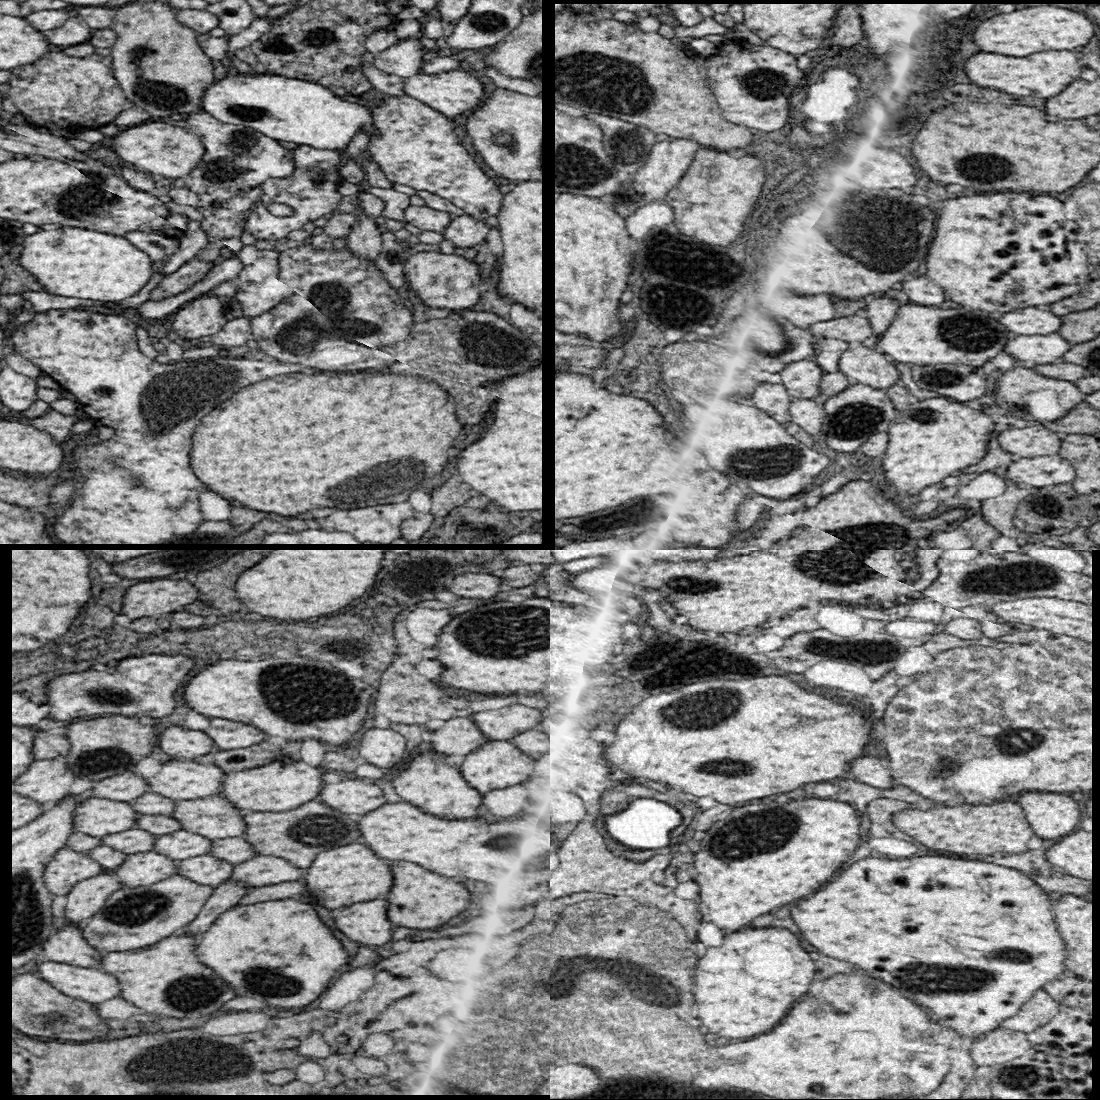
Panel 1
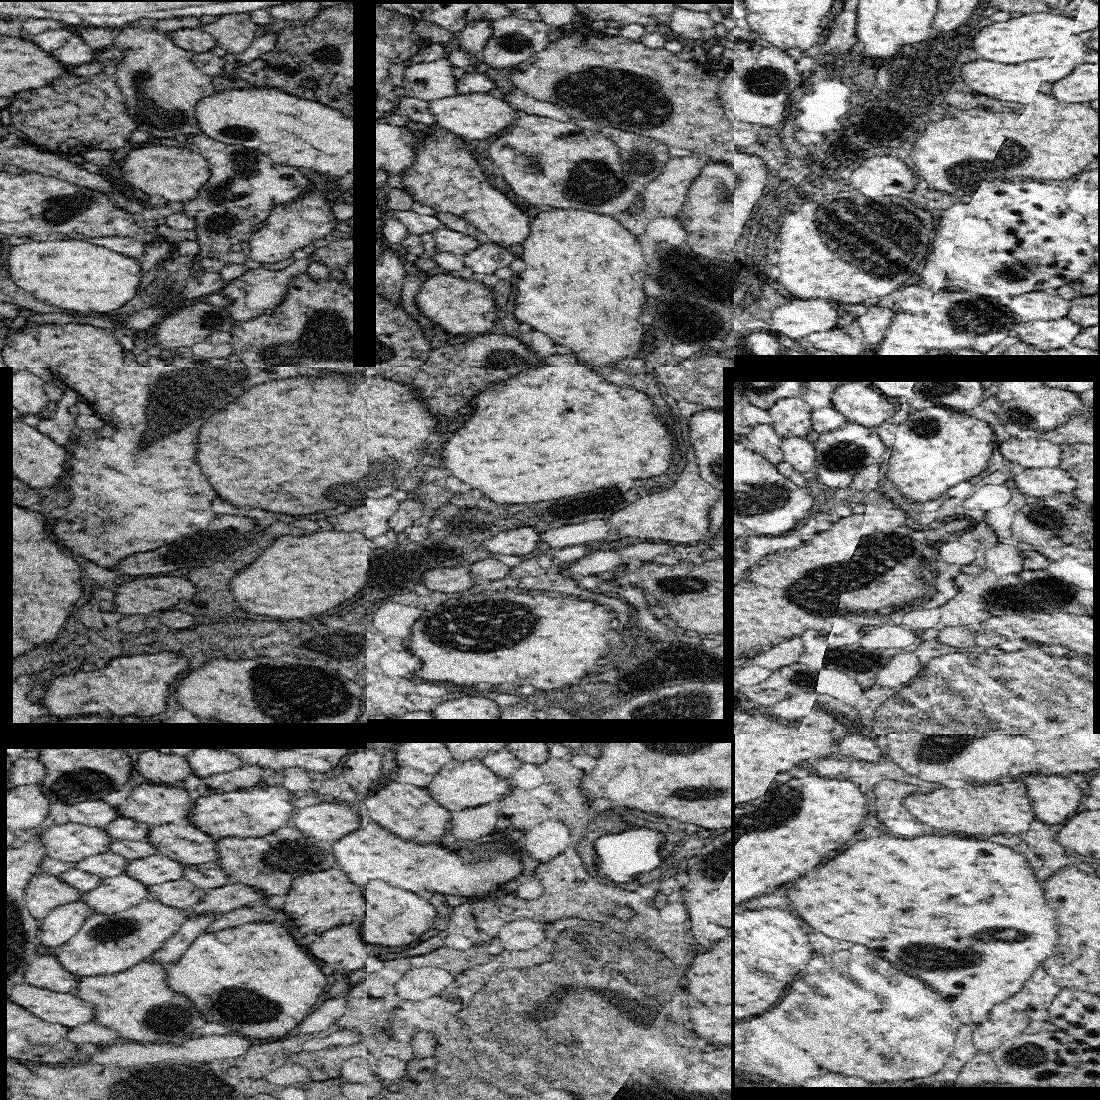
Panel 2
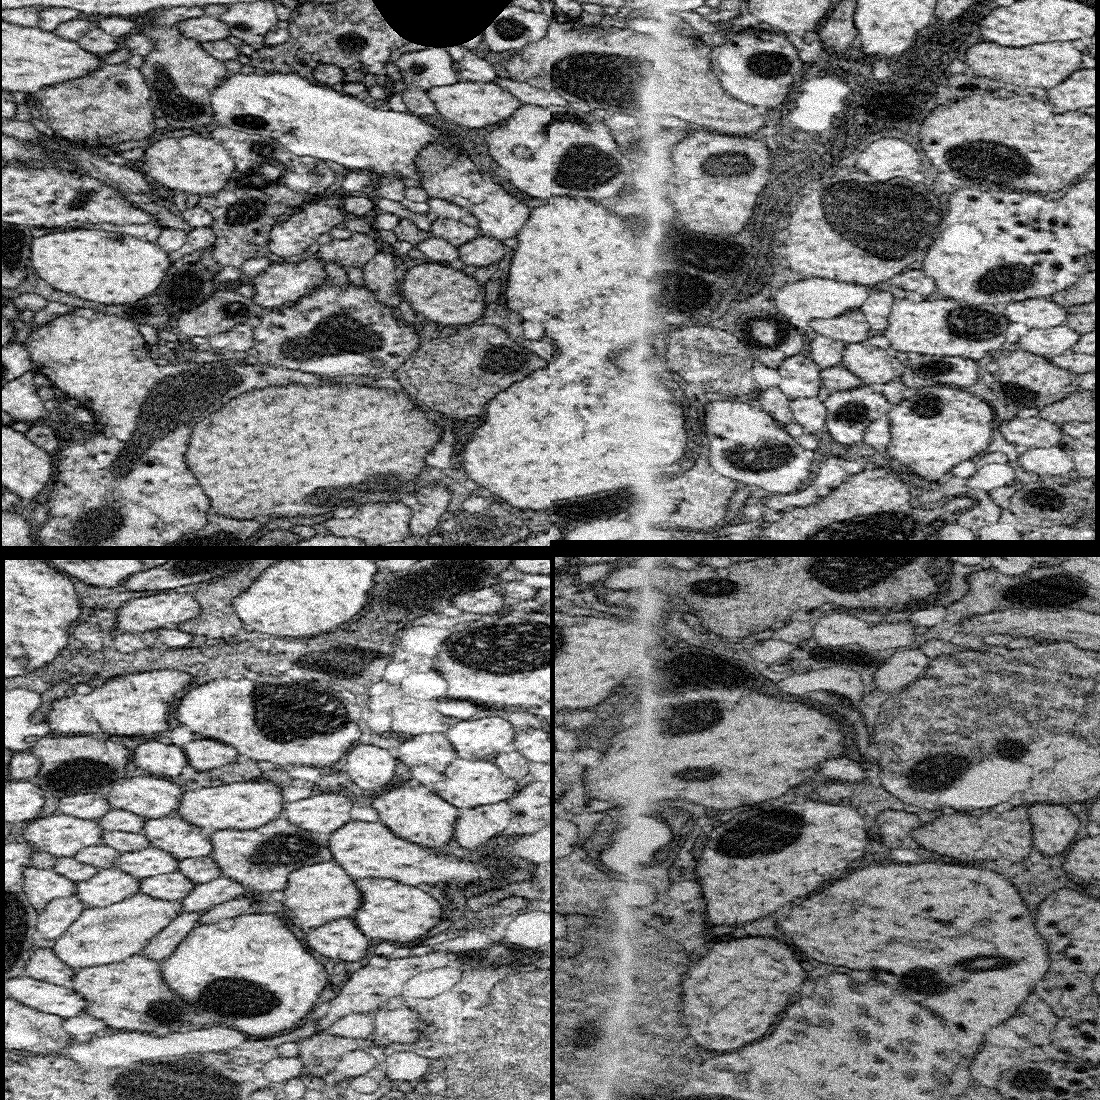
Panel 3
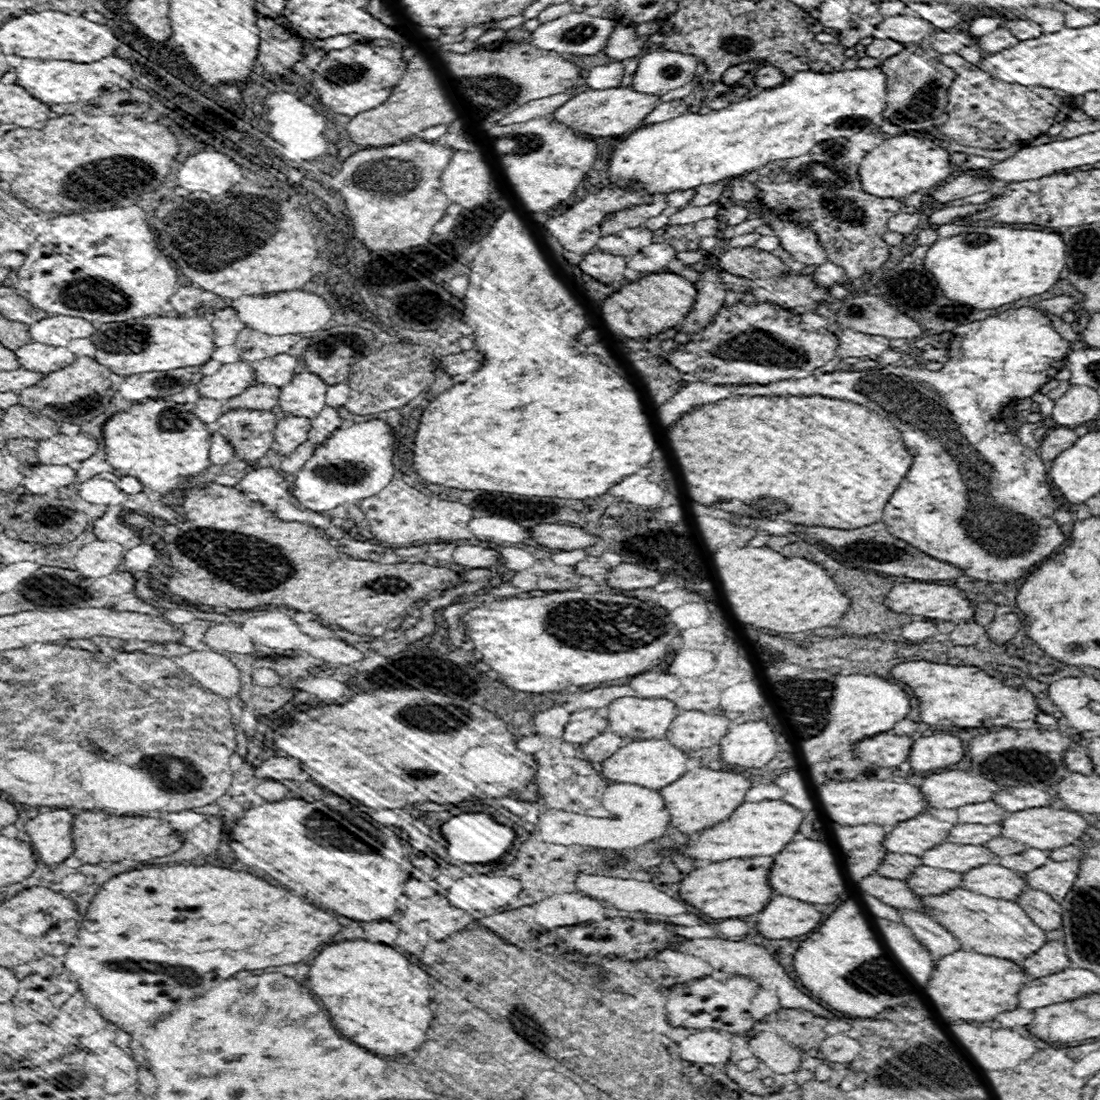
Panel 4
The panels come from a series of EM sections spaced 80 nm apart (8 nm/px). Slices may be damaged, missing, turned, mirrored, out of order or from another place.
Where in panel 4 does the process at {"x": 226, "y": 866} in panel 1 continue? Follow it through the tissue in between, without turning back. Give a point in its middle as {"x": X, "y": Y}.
{"x": 930, "y": 881}

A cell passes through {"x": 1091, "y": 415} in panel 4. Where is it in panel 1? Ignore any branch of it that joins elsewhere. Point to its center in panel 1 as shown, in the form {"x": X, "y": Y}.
{"x": 20, "y": 393}

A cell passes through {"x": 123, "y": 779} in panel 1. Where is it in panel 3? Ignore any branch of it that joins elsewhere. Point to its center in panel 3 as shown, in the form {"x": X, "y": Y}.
{"x": 84, "y": 806}

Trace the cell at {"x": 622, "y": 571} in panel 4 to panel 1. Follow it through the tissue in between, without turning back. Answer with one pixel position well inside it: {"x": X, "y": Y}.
{"x": 477, "y": 586}

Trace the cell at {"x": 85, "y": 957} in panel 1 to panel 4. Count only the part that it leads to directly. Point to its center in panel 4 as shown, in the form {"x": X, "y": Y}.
{"x": 1049, "y": 957}

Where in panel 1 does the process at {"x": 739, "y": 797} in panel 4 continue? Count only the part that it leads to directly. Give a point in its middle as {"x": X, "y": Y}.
{"x": 441, "y": 790}

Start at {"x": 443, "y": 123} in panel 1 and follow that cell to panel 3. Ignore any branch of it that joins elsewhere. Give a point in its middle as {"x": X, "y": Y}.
{"x": 443, "y": 174}

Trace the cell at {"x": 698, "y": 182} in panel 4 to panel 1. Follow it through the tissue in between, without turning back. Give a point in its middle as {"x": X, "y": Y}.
{"x": 304, "y": 113}

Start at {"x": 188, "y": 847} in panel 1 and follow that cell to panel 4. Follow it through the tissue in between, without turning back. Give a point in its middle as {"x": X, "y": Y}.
{"x": 946, "y": 855}

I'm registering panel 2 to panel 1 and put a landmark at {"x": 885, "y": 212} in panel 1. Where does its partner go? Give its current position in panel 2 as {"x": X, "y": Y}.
{"x": 880, "y": 219}

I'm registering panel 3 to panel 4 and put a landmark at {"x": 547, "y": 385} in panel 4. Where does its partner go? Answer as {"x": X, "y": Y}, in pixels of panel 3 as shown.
{"x": 563, "y": 390}

